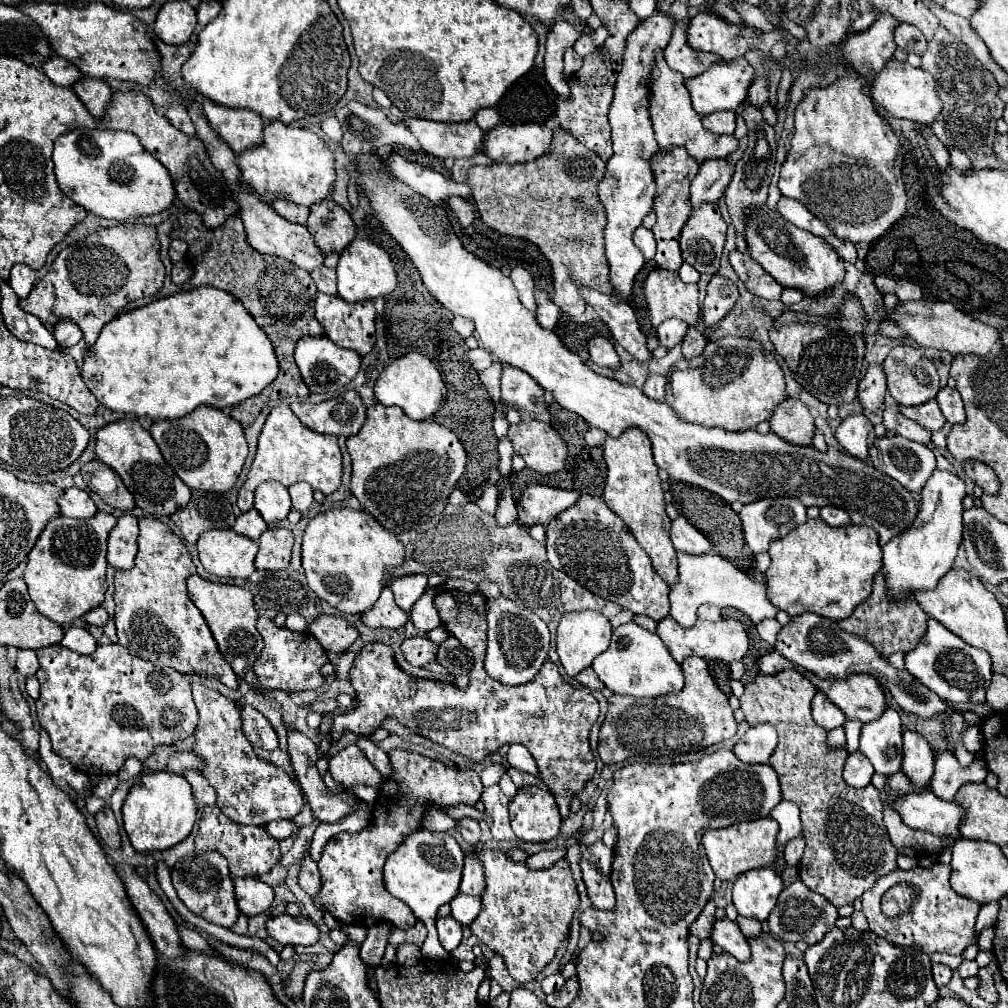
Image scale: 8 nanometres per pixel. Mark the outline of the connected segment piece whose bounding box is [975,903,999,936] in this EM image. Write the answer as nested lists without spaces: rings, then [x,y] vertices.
[[[989,903],[989,905],[981,907],[979,917],[977,917],[975,924],[977,936],[979,936],[983,930],[983,927],[989,927],[989,925],[993,925],[993,923],[995,923],[995,919],[997,919],[997,911],[999,911],[999,903]]]

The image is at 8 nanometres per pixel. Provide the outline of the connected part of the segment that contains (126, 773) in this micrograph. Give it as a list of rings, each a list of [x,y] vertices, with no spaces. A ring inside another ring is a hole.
[[[127,759],[125,767],[121,767],[117,777],[119,777],[119,781],[127,781],[127,779],[133,779],[133,777],[139,777],[141,771],[143,771],[143,765],[137,763],[137,759]]]

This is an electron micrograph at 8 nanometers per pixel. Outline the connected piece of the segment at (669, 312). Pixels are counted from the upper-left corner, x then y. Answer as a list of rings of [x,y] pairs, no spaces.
[[[661,269],[651,271],[645,281],[645,297],[653,325],[661,325],[665,319],[677,317],[693,327],[699,319],[697,285],[683,283],[675,273]]]

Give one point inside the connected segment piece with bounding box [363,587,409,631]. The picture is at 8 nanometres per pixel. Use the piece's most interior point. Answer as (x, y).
(384, 613)

